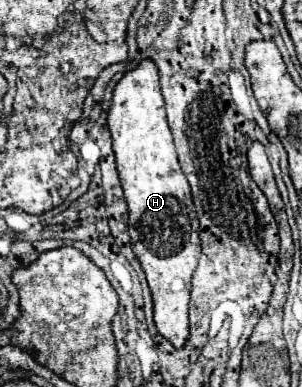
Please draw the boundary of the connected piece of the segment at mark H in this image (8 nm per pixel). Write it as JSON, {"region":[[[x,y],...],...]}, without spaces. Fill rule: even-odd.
{"region":[[[143,60],[119,80],[113,90],[107,126],[113,138],[121,188],[129,206],[131,248],[141,262],[155,302],[155,326],[163,338],[175,348],[181,348],[189,336],[187,304],[191,276],[201,256],[199,222],[189,182],[177,162],[165,118],[165,102],[159,92],[159,74],[151,60]]]}

